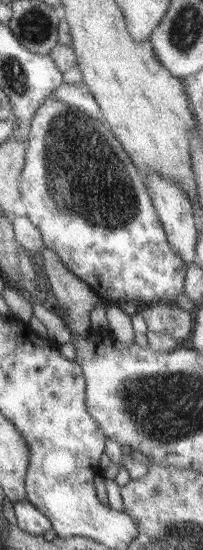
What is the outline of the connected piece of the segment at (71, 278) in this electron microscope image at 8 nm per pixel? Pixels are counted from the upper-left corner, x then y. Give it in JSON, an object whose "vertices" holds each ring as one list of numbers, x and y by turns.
{"vertices":[[43,248,43,267,51,283,51,291,58,299,59,307,68,317,65,321,75,335,87,335,92,329,90,325,90,313,101,302,101,298,89,287,85,281,81,281,75,273,65,267,65,263,59,259,55,250]]}

